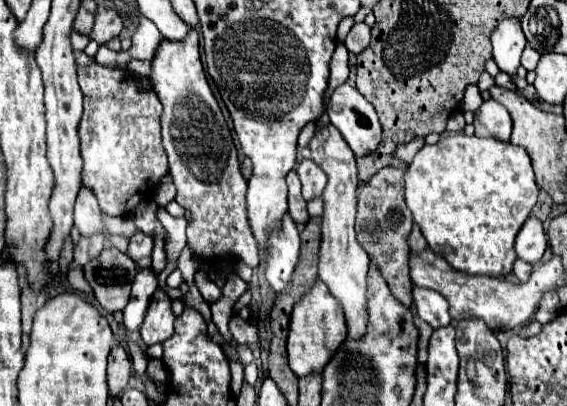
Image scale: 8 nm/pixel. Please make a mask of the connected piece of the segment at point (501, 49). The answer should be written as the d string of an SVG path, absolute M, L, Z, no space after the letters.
M516 18L500 22L500 26L492 32L492 58L496 60L498 68L508 76L516 76L524 46L526 38L520 28L520 20Z

